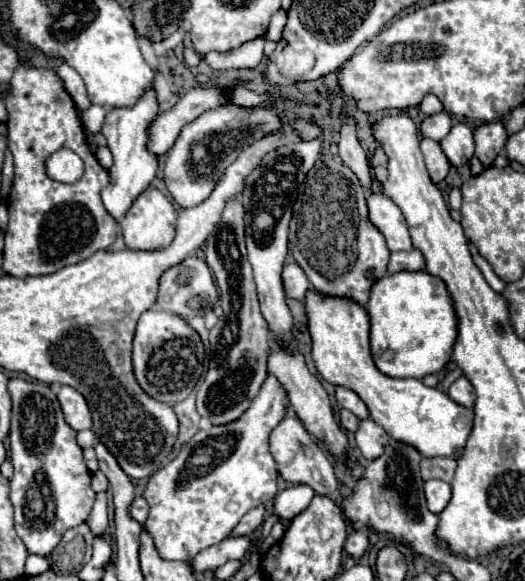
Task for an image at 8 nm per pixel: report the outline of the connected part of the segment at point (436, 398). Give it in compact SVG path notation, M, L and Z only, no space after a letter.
M310 288L306 292L308 332L312 336L312 360L318 374L334 384L356 392L370 410L370 418L394 440L412 444L424 456L460 456L472 430L474 414L450 400L440 388L428 388L420 380L396 380L382 374L370 356L370 322L366 308L352 298L324 296Z

